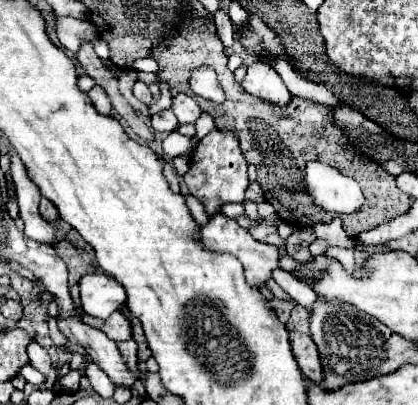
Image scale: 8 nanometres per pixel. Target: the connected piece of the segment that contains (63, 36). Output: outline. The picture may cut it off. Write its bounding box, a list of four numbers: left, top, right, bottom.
[55,16,97,52]

